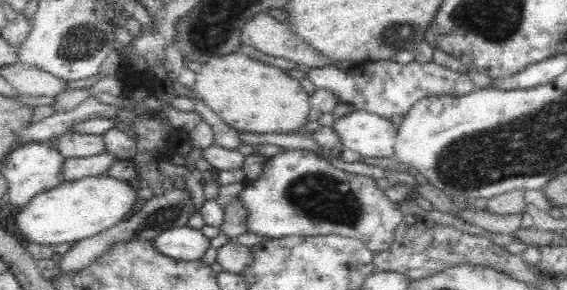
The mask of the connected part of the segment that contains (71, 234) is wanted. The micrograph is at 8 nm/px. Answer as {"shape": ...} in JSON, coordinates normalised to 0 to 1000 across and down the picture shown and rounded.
{"shape":[[[187,597],[127,624],[111,624],[85,659],[74,659],[74,666],[60,672],[53,686],[53,700],[46,700],[46,714],[39,714],[28,738],[28,776],[49,834],[86,848],[97,848],[102,838],[131,841],[212,769],[219,748],[238,724],[243,707],[242,676],[245,679],[245,655],[236,655],[236,645],[226,634],[222,621],[206,617]]]}

